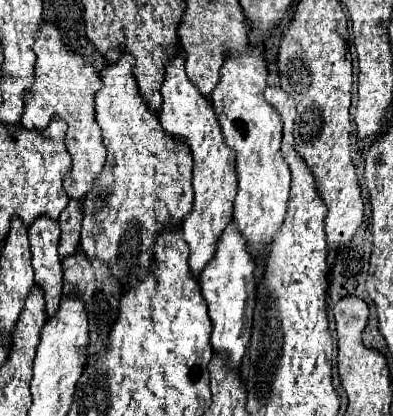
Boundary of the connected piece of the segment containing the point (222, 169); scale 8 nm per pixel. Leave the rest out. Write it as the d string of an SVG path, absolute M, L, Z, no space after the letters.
M181 47L175 51L177 55L169 59L165 65L165 81L161 85L163 105L159 111L159 121L163 129L173 137L183 137L193 153L193 209L183 219L181 229L185 241L191 249L189 267L191 273L197 277L201 269L213 259L215 245L223 229L233 217L233 199L237 191L237 177L235 177L235 151L225 145L225 137L217 123L217 115L213 103L205 99L197 87L189 81L185 73L185 53Z

